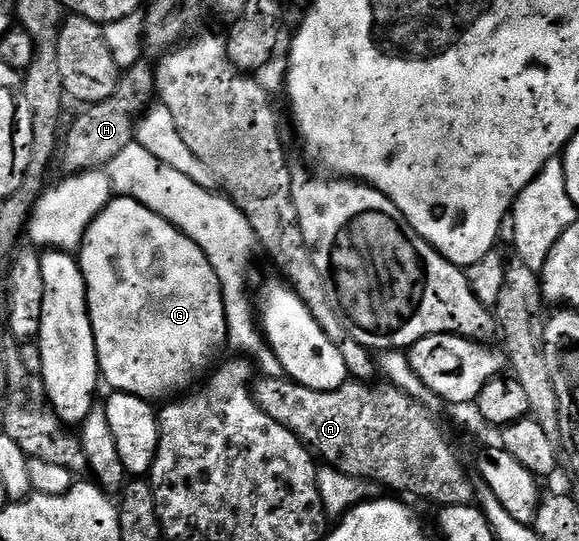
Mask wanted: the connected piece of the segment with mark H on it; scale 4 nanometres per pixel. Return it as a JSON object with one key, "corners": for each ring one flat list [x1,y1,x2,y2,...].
{"corners":[[142,60,128,67,120,75,116,94,85,108,90,110,83,111,70,124,69,135,66,138,64,135,59,146,59,166,61,162,66,175,105,168,123,148,134,142,137,119,150,109,155,98,155,74,147,62]]}

